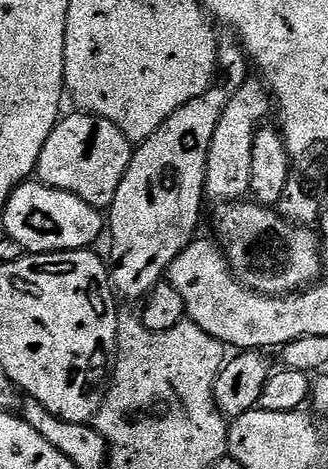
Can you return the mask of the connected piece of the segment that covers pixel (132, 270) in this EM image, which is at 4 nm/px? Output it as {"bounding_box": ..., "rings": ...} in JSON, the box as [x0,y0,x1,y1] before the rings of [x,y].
{"bounding_box":[107,31,251,303],"rings":[[[232,31],[222,32],[217,42],[217,71],[213,84],[207,91],[203,91],[203,95],[191,99],[191,103],[183,103],[179,111],[171,114],[147,140],[136,146],[131,163],[123,175],[123,183],[119,183],[119,191],[115,191],[113,204],[107,210],[107,265],[111,270],[111,284],[118,298],[126,297],[134,303],[140,302],[168,274],[169,264],[198,236],[201,201],[206,200],[205,172],[211,135],[215,135],[219,115],[223,115],[223,107],[227,107],[229,96],[239,91],[239,87],[243,87],[243,83],[250,80],[250,77],[251,62],[245,56],[241,40]]]}

